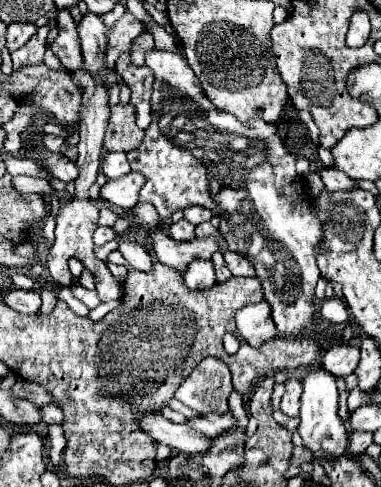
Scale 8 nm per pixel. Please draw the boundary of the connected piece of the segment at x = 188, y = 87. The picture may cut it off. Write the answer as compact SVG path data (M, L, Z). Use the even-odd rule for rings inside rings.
M153 49L153 51L147 51L147 67L153 69L155 73L155 83L153 83L153 99L151 99L151 107L153 107L153 123L149 125L149 129L145 131L145 137L141 141L141 145L133 151L127 153L127 159L131 163L131 171L137 171L145 177L145 185L141 187L139 191L139 203L151 203L157 211L159 211L159 217L161 219L169 219L173 211L177 209L185 209L189 205L201 205L201 207L207 207L211 209L219 219L221 219L221 235L225 237L227 241L227 247L233 251L233 253L241 253L249 259L249 263L253 263L255 267L255 273L257 273L257 279L261 281L261 287L263 287L263 297L265 301L271 305L271 311L273 311L273 321L277 325L277 331L283 335L283 337L297 337L297 335L305 335L305 333L313 333L317 329L317 321L315 321L315 305L311 303L313 297L315 297L315 285L321 277L321 271L317 267L317 261L315 261L315 247L321 243L323 239L323 229L321 229L321 219L313 213L313 203L311 203L311 195L305 191L305 181L303 177L297 175L295 171L295 157L285 149L279 133L277 133L277 125L275 123L267 123L263 119L249 119L249 121L239 121L239 119L233 119L231 113L225 113L221 109L217 109L203 93L201 89L201 83L199 79L195 77L195 73L191 71L191 67L187 65L187 61L177 55L177 53L171 53L171 51L159 51L159 49Z

